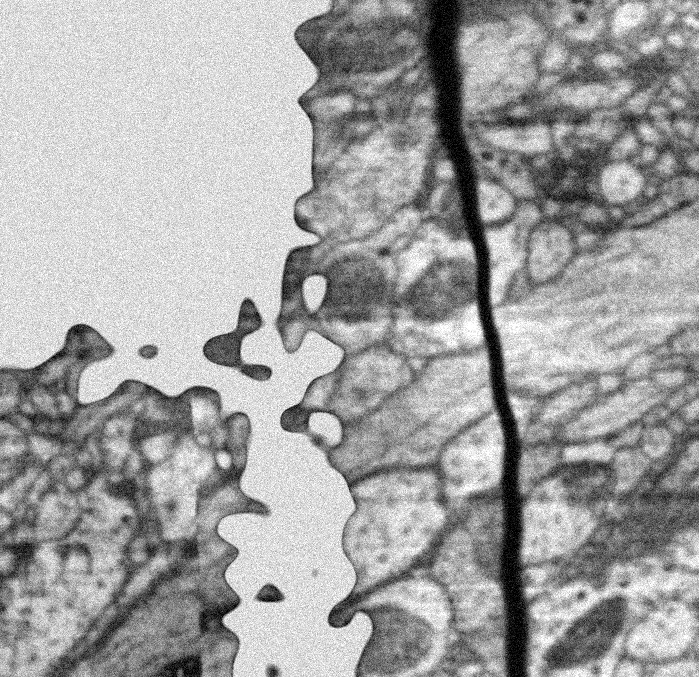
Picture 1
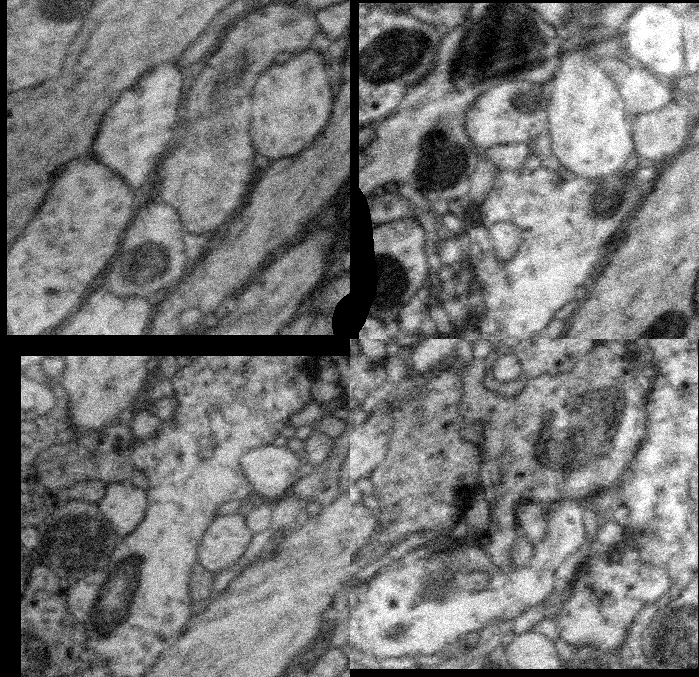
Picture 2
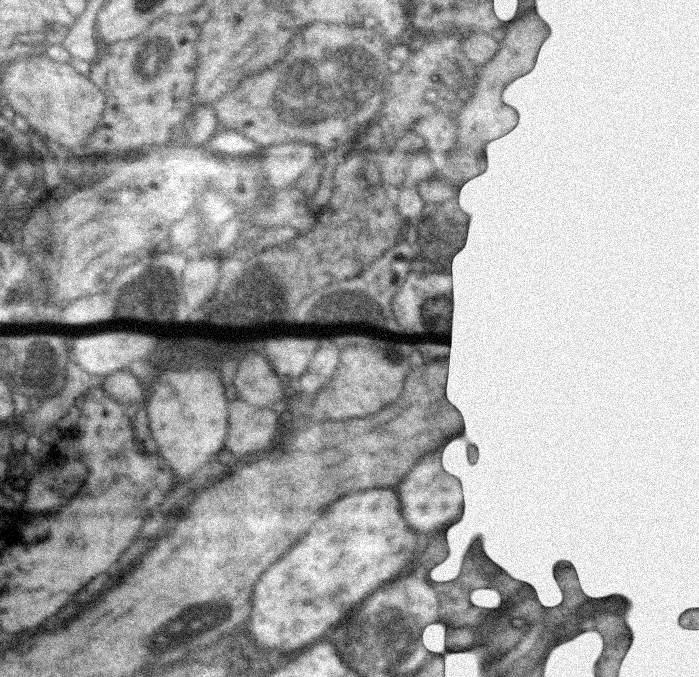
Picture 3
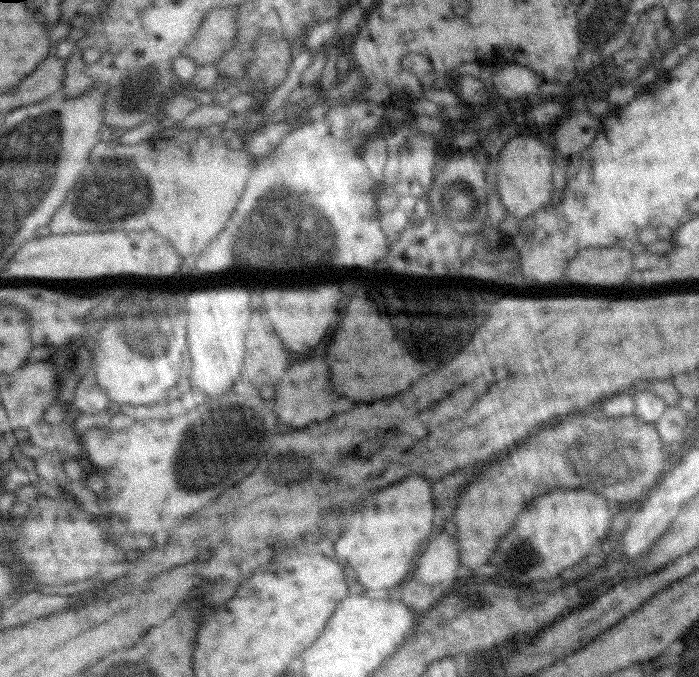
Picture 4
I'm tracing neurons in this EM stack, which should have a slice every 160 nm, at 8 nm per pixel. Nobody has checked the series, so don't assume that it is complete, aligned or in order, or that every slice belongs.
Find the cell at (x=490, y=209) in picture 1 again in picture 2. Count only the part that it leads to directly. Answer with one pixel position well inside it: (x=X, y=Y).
(x=125, y=506)

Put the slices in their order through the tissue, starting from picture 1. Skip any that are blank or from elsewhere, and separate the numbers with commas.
1, 3, 2, 4

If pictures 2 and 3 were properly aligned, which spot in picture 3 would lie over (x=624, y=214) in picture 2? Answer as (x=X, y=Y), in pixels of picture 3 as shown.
(x=201, y=490)

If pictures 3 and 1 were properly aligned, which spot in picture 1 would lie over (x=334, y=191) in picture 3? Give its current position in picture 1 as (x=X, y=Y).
(x=355, y=153)

